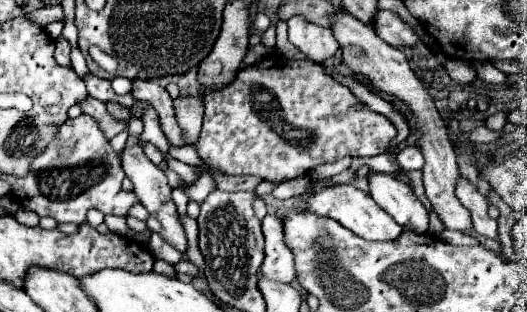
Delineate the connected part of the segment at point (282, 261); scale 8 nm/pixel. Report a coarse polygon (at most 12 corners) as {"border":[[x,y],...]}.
{"border":[[268,214],[262,220],[266,278],[290,284],[294,256],[282,242],[282,222]]}

